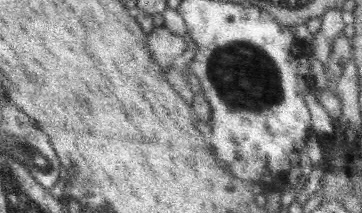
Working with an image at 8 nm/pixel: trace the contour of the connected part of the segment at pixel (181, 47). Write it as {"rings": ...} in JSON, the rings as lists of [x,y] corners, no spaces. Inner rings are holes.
{"rings":[[[154,27],[147,35],[147,39],[151,58],[162,65],[165,72],[170,69],[172,60],[180,56],[187,48],[187,42],[182,36],[170,32],[165,27]]]}

